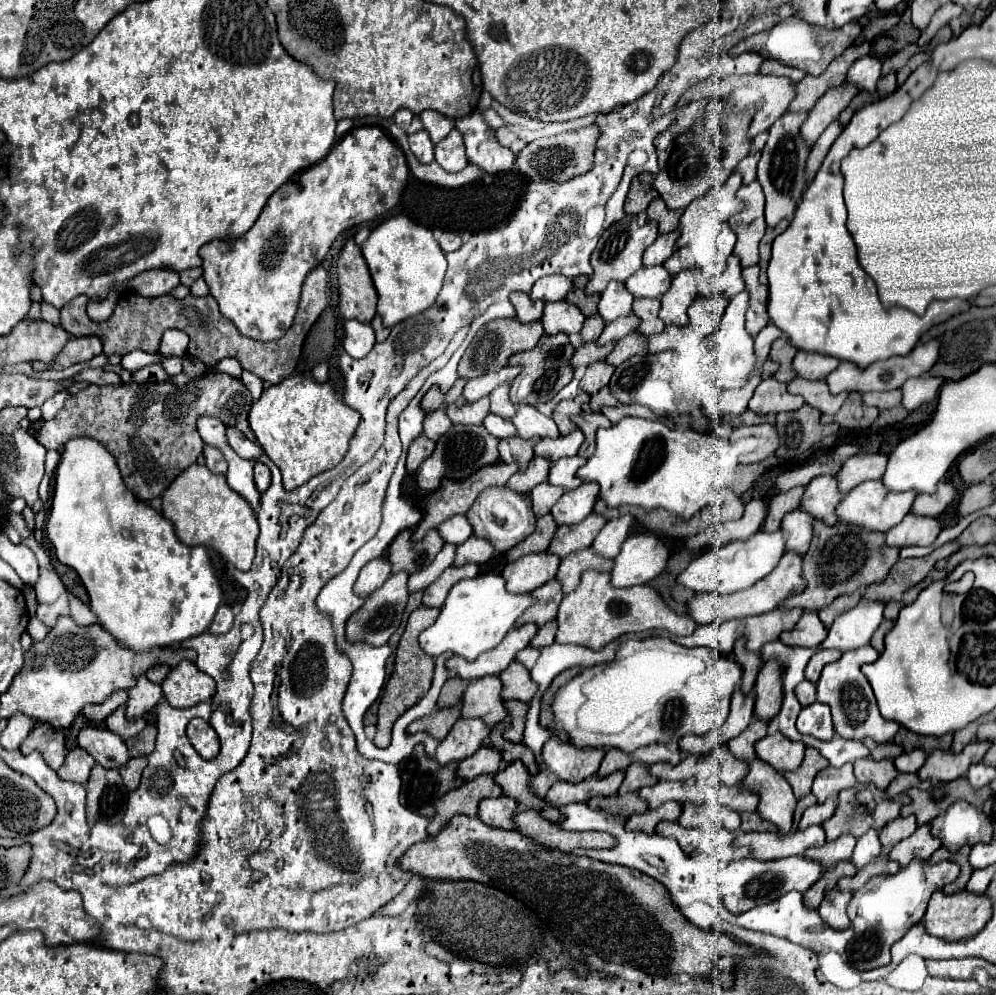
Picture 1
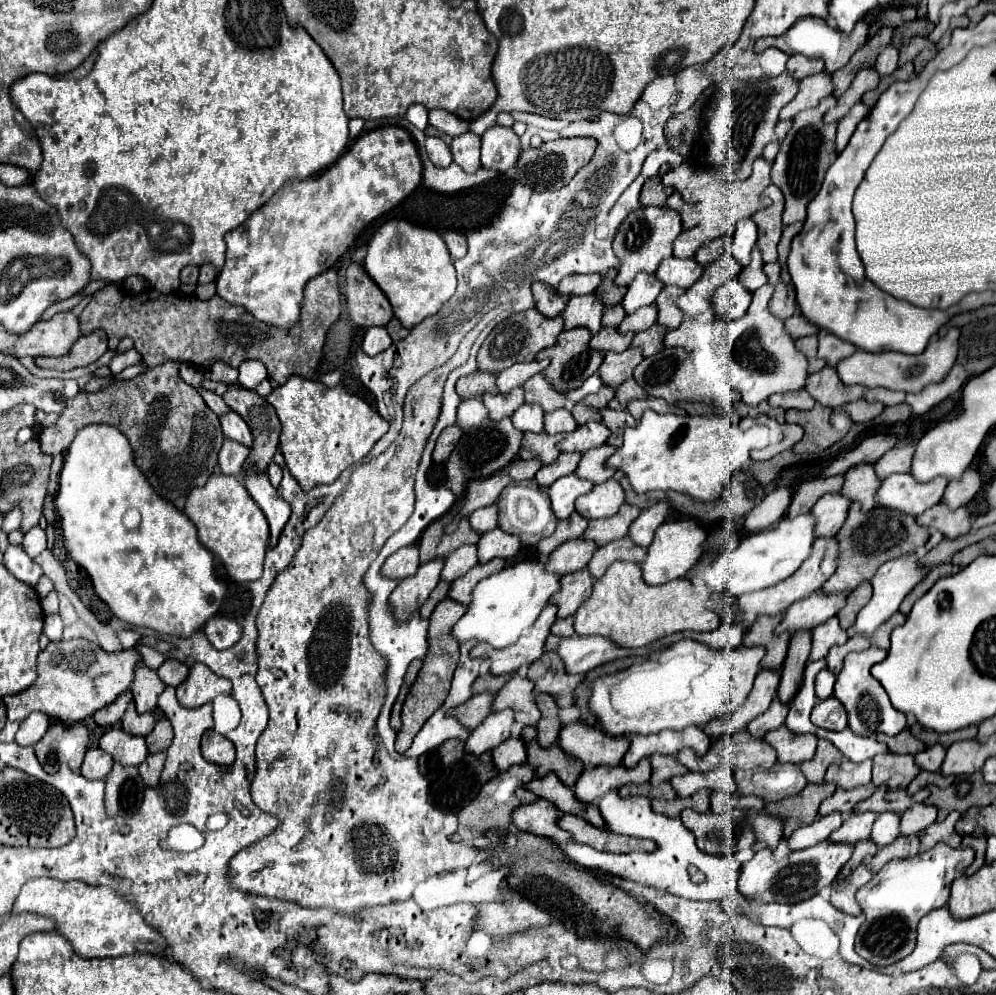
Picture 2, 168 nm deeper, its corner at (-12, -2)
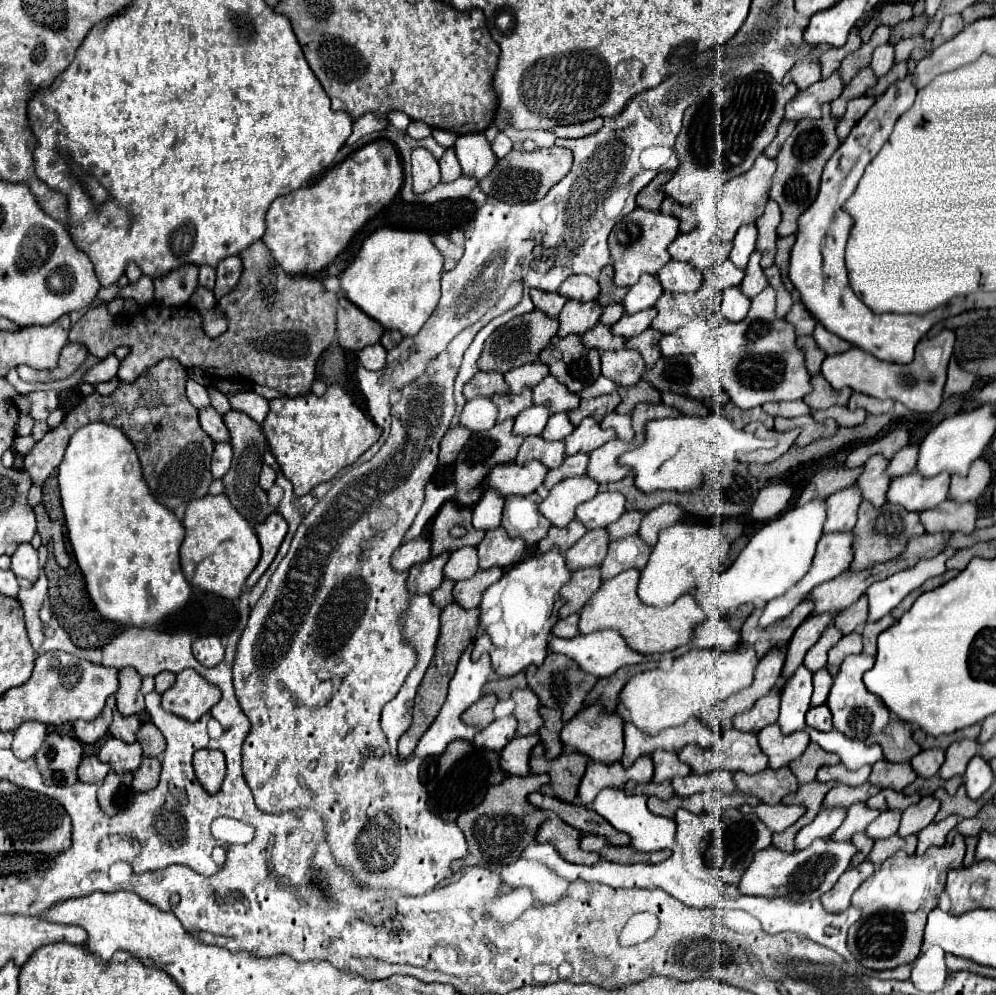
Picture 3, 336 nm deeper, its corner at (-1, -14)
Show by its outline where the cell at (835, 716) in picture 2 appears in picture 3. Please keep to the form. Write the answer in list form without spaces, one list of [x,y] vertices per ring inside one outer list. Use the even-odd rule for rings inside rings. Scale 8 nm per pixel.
[[[819,705],[819,707],[811,707],[807,711],[807,723],[809,727],[815,727],[819,731],[831,731],[831,711],[827,705]]]

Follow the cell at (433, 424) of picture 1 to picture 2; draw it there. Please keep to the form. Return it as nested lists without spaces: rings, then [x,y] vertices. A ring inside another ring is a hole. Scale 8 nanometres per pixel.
[[[464,399],[464,401],[458,405],[458,411],[456,411],[456,425],[458,425],[462,431],[468,431],[470,427],[480,425],[486,417],[488,417],[488,415],[486,415],[480,399]]]

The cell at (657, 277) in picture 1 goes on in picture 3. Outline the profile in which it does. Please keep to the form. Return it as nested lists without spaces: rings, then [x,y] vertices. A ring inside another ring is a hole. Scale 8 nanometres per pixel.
[[[671,259],[659,273],[657,273],[661,285],[665,291],[671,291],[671,293],[693,293],[701,287],[701,281],[703,281],[703,273],[699,269],[695,269],[693,265],[689,263],[683,263],[683,261],[675,261]]]

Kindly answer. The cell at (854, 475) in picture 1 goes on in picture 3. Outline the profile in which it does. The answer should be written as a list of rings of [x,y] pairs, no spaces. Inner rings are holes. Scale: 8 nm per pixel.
[[[905,445],[901,451],[897,451],[897,455],[891,459],[891,463],[887,467],[889,475],[891,477],[899,477],[899,475],[907,475],[907,473],[915,471],[917,453],[919,453],[917,445]]]

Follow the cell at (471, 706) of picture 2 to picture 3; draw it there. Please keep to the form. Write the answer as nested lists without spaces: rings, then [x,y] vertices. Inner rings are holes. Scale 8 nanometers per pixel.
[[[483,695],[477,703],[473,703],[473,707],[469,707],[469,711],[465,711],[463,719],[469,725],[477,725],[479,729],[485,729],[487,725],[491,725],[495,721],[493,715],[493,707],[497,705],[497,695]]]

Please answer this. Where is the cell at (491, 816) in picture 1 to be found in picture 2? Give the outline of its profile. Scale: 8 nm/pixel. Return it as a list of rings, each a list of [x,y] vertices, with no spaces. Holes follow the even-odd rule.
[[[538,799],[528,805],[520,805],[512,811],[512,823],[526,833],[554,839],[558,845],[570,841],[570,835],[556,825],[560,813],[556,813],[556,807],[548,803],[546,799]]]

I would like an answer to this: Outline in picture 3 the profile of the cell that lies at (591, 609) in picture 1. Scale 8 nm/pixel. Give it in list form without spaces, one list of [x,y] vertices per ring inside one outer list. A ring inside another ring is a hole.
[[[627,569],[613,579],[603,581],[601,589],[589,599],[589,603],[581,609],[579,633],[593,633],[599,629],[615,629],[619,631],[631,649],[639,653],[663,653],[677,649],[689,641],[693,635],[693,627],[705,619],[705,613],[699,609],[691,595],[683,595],[677,603],[667,607],[649,607],[637,597],[639,571]]]

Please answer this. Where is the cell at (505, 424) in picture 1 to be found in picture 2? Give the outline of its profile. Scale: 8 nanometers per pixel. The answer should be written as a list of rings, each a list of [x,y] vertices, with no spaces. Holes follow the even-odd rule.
[[[522,405],[522,407],[516,409],[516,413],[510,419],[512,419],[512,425],[518,431],[522,431],[522,433],[526,433],[526,431],[540,433],[542,427],[544,427],[542,417],[544,417],[544,413],[542,413],[540,407],[536,407],[536,405]]]

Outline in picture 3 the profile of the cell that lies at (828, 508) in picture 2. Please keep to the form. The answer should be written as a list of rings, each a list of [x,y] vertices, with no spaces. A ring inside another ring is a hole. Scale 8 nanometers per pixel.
[[[857,485],[845,487],[827,497],[829,515],[825,521],[825,533],[851,531],[857,523],[857,509],[861,505],[861,489]]]

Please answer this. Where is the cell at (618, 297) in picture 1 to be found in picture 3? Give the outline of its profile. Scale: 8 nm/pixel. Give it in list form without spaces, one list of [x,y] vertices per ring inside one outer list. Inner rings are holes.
[[[649,273],[641,275],[641,279],[629,289],[629,293],[623,301],[625,313],[637,313],[641,309],[653,307],[661,293],[663,293],[663,287],[661,287],[657,275],[649,275]]]

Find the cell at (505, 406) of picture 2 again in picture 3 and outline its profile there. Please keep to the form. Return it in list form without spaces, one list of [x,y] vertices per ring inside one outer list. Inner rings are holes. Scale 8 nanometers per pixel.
[[[525,389],[519,395],[513,393],[503,393],[503,395],[495,395],[493,401],[499,407],[499,421],[505,421],[507,417],[517,417],[523,409],[533,405],[533,391]]]

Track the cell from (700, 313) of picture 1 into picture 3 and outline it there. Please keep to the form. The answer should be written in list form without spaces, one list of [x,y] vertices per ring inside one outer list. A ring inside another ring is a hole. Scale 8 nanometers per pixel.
[[[729,287],[723,293],[723,315],[729,321],[741,321],[745,319],[747,311],[751,307],[751,299],[747,295],[743,295],[743,291],[739,287]]]

